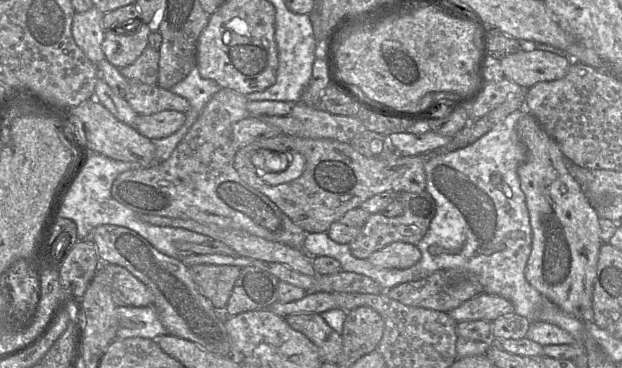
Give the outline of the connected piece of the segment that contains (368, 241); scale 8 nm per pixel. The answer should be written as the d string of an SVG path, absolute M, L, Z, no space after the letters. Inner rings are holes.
M425 190L420 193L399 193L403 212L396 217L386 217L382 213L370 214L358 236L349 244L351 254L358 259L367 259L372 253L394 243L404 242L417 246L425 236L436 214L436 202Z

